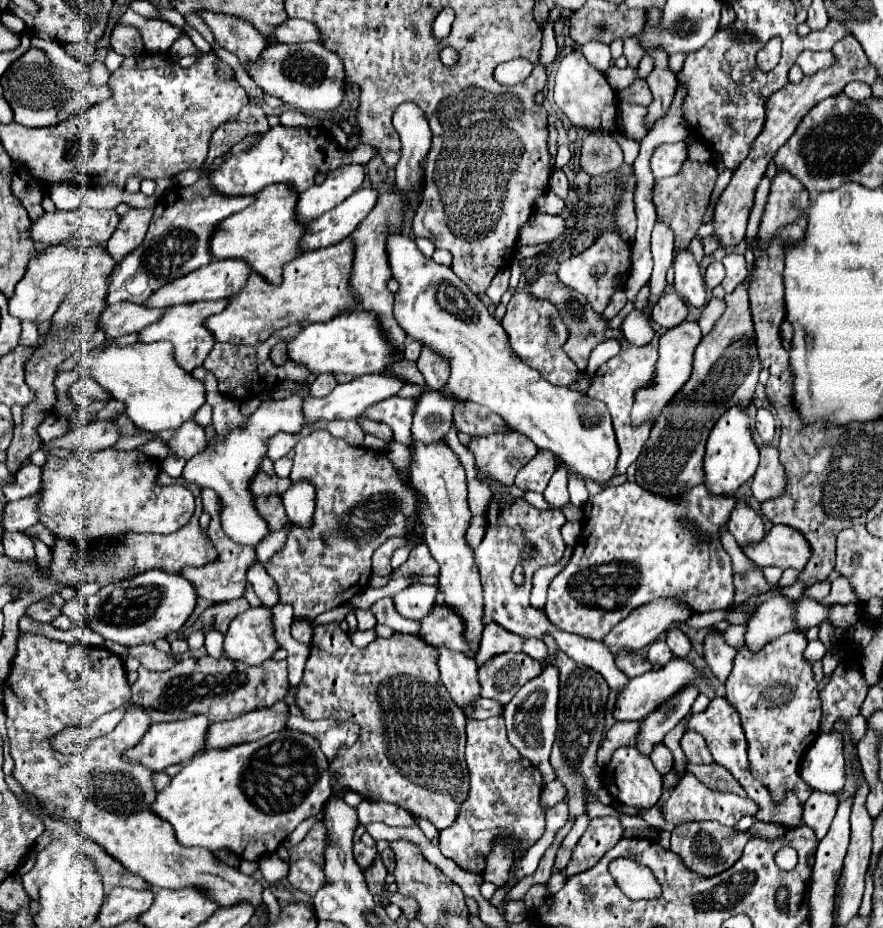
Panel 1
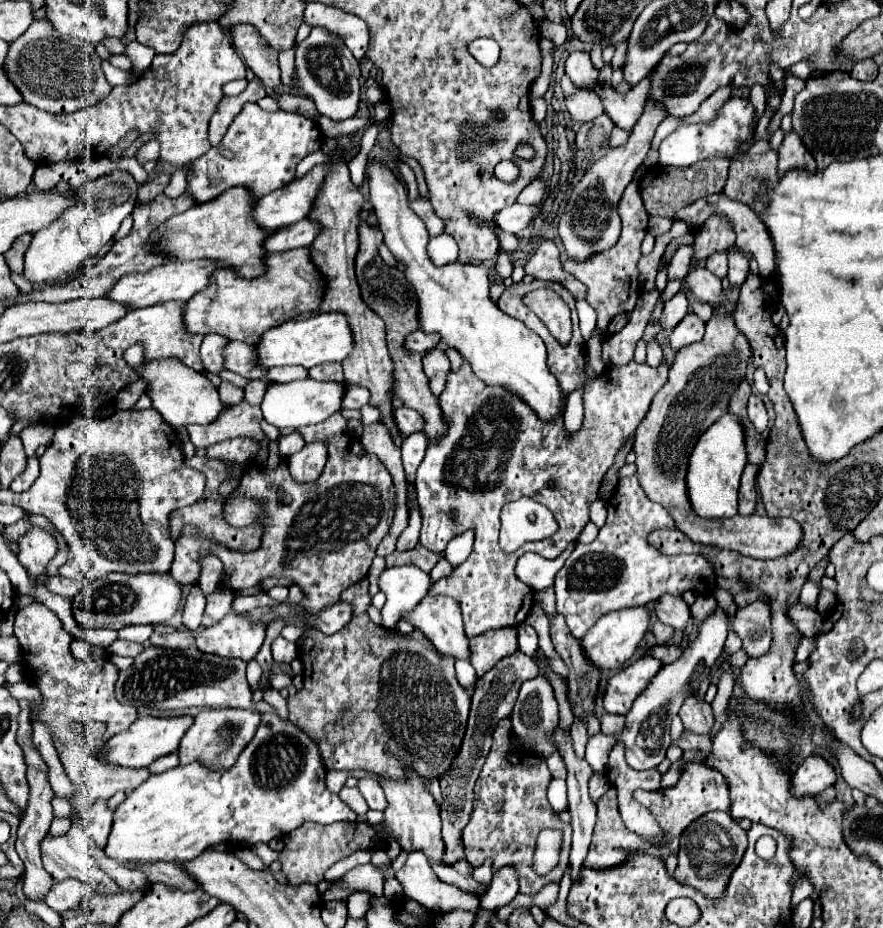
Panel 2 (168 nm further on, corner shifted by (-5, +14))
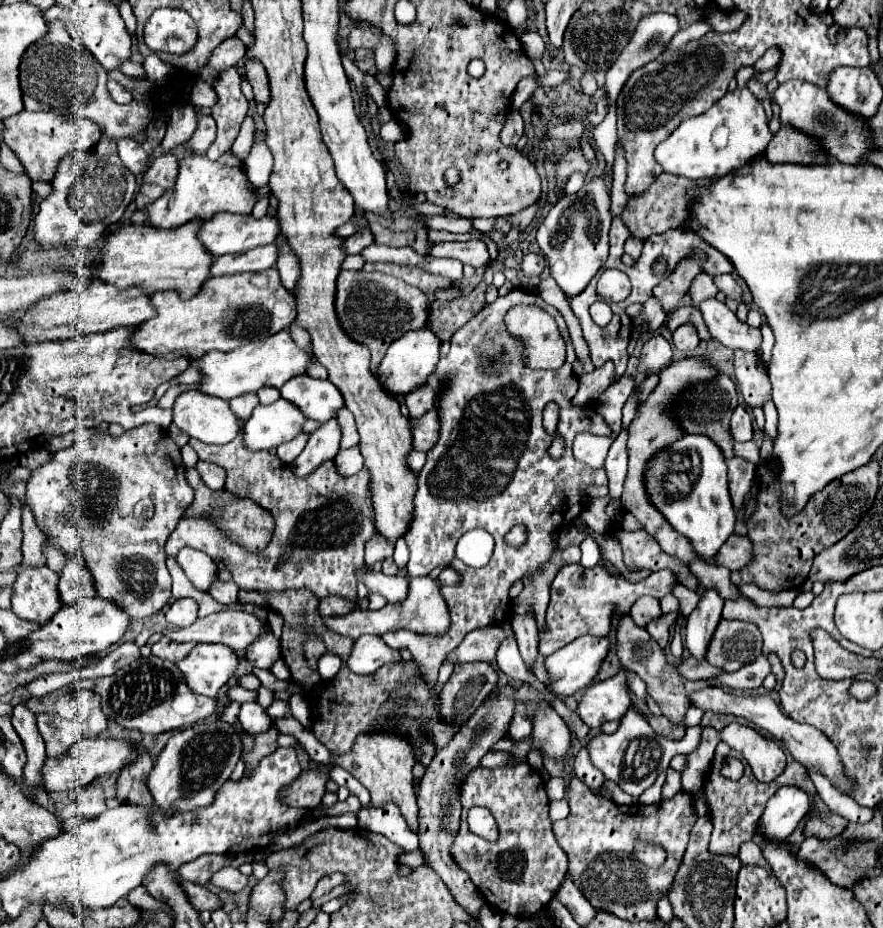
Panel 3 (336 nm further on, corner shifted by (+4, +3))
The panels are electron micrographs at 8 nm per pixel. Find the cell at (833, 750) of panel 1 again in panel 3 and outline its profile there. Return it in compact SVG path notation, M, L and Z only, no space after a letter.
M794 785L780 787L760 817L758 833L768 839L786 839L810 811L810 797Z

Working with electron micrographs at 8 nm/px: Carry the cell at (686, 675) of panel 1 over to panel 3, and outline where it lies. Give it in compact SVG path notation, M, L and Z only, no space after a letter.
M626 671L606 681L592 683L580 699L578 715L588 727L600 727L606 721L618 721L632 705Z

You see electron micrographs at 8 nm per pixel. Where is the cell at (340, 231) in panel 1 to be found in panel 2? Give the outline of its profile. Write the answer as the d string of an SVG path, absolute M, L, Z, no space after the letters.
M299 220L289 228L279 228L277 232L269 234L263 248L265 252L287 252L291 248L307 248L319 232L319 224L311 220Z

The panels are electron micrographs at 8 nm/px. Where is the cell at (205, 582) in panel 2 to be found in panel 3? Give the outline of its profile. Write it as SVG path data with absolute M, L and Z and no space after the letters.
M184 547L184 551L180 551L176 561L184 569L184 573L192 581L192 585L200 591L208 591L210 585L214 583L214 579L218 577L216 563L208 555L200 553L196 549Z

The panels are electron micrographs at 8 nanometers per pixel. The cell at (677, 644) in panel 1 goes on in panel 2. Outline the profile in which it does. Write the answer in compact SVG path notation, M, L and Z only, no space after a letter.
M661 596L661 600L657 600L653 608L653 614L657 616L657 620L673 626L675 630L685 630L691 618L689 606L683 602L681 596Z

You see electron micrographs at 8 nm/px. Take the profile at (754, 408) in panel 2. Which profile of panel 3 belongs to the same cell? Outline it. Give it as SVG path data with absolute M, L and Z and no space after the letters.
M738 405L732 415L730 433L732 433L734 441L750 441L752 439L752 417L748 415L748 411L742 405Z

